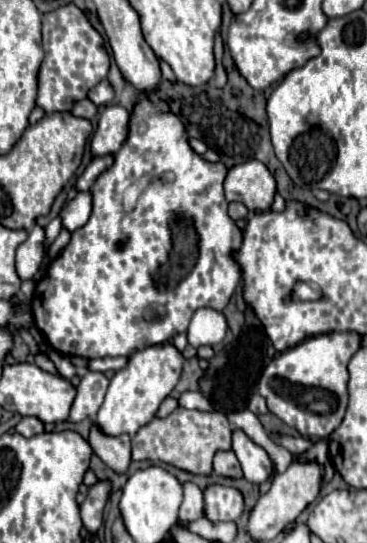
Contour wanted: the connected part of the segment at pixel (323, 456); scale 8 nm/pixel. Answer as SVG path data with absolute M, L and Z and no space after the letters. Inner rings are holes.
M320 439L314 443L314 447L302 455L298 455L298 459L302 461L318 461L320 465L326 465L328 463L328 441Z

